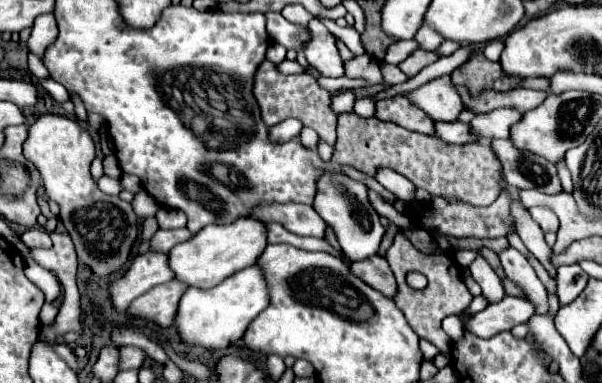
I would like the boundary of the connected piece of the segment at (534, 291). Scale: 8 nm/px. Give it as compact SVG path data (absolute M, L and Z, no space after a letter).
M507 248L499 254L501 258L501 264L505 268L505 274L509 280L513 280L521 290L523 294L533 302L537 304L537 314L549 314L549 304L547 304L547 292L545 292L545 286L541 284L541 280L537 278L535 270L531 268L531 264L527 262L527 258L515 250L515 248Z

